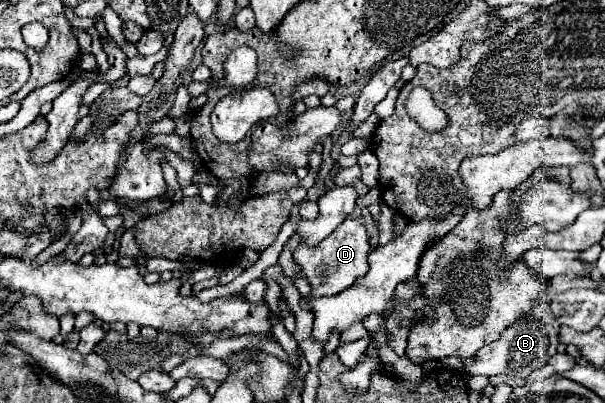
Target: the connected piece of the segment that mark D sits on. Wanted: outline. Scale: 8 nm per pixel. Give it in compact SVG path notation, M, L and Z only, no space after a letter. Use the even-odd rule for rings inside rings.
M345 220L343 224L337 226L337 230L327 236L323 242L319 242L319 246L305 246L299 244L297 250L293 252L293 258L301 264L303 272L307 274L307 280L313 288L311 296L333 296L343 292L345 288L349 288L357 278L361 278L361 274L367 274L369 266L367 266L367 254L371 252L371 242L369 242L369 234L363 226L361 220ZM319 272L331 272L327 276L319 276Z

